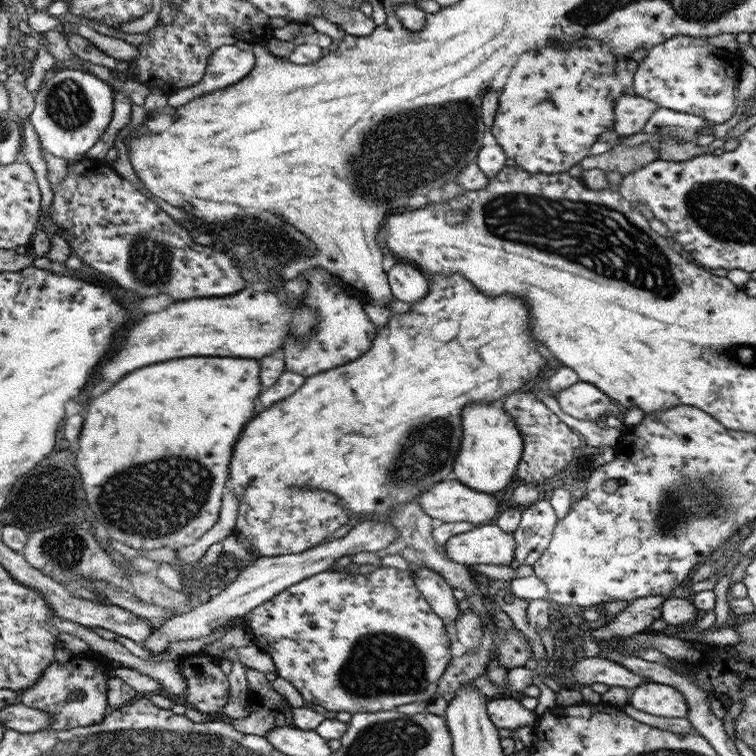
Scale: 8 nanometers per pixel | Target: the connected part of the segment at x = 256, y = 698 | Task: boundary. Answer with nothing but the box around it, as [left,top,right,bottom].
[230,668,293,736]

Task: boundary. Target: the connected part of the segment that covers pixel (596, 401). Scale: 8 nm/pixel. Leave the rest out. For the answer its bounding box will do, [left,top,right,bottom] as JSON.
[554,381,615,420]

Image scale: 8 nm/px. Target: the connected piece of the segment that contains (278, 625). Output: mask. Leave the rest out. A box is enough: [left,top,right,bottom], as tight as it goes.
[245,566,453,717]

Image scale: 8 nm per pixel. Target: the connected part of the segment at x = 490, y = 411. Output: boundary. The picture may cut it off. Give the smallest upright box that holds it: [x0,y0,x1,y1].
[452,402,524,495]

